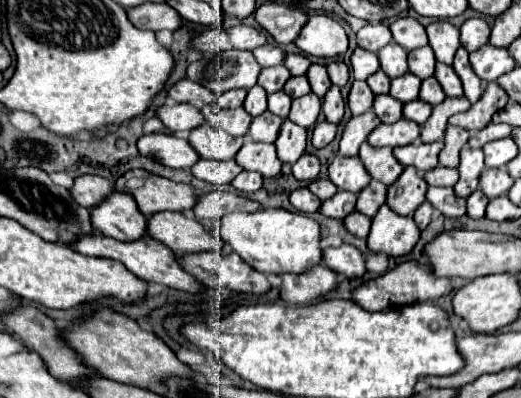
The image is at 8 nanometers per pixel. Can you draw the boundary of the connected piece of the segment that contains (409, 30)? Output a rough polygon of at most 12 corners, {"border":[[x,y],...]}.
{"border":[[415,18],[389,24],[393,42],[405,50],[427,44],[425,28]]}

